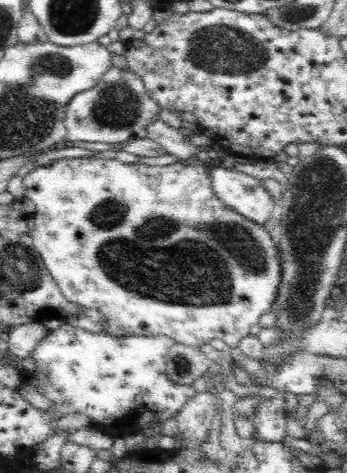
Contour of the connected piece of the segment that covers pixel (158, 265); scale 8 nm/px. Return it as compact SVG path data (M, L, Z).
M93 156L55 159L26 173L22 178L22 187L26 197L35 205L35 212L31 215L35 229L29 231L30 236L36 252L65 299L83 309L97 310L103 316L100 323L107 330L107 334L115 338L163 335L173 339L176 344L197 349L211 339L221 339L230 351L236 350L239 342L250 335L251 328L260 323L260 317L271 313L272 305L277 299L276 289L280 284L282 265L276 239L269 236L263 225L245 219L217 197L215 190L211 188L210 170L203 164L193 162L177 161L166 166L149 166L140 162L126 164L117 158L107 160Z

